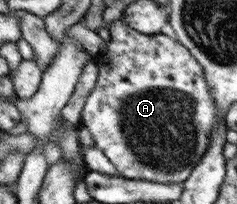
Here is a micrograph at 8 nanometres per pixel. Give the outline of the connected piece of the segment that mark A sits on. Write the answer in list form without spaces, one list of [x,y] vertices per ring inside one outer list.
[[[124,18],[113,21],[108,25],[108,30],[111,33],[111,38],[106,44],[106,53],[104,53],[106,61],[104,61],[104,65],[98,65],[98,81],[86,99],[81,127],[92,133],[95,146],[114,164],[120,176],[132,180],[153,181],[154,183],[183,183],[188,179],[197,161],[201,160],[201,157],[205,154],[209,146],[210,135],[218,127],[218,105],[214,104],[214,100],[210,98],[208,84],[206,84],[204,78],[204,70],[186,47],[176,38],[170,38],[162,32],[154,35],[140,33],[132,29]]]

